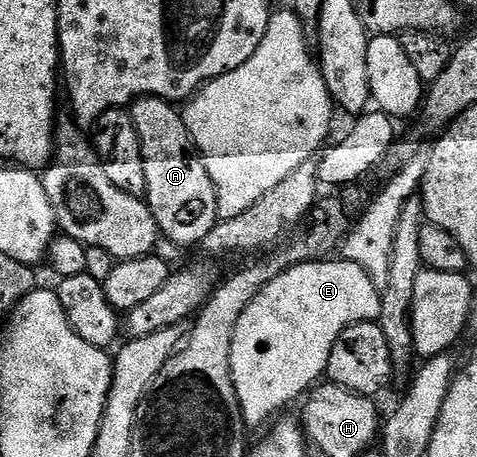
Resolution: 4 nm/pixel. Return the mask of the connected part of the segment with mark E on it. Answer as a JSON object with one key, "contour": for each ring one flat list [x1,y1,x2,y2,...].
{"contour":[[337,260,293,266,271,280,271,284,267,284,267,288,263,288,251,304,247,304,247,312,239,316,239,324,235,324,235,336,231,340,231,376,246,427,272,423,284,406,291,405,305,389,304,394,318,381,317,377,325,374,331,348,335,348,335,340,339,340,343,331,360,322,379,318,382,291,375,288,369,273,359,268,359,264,333,261]]}

